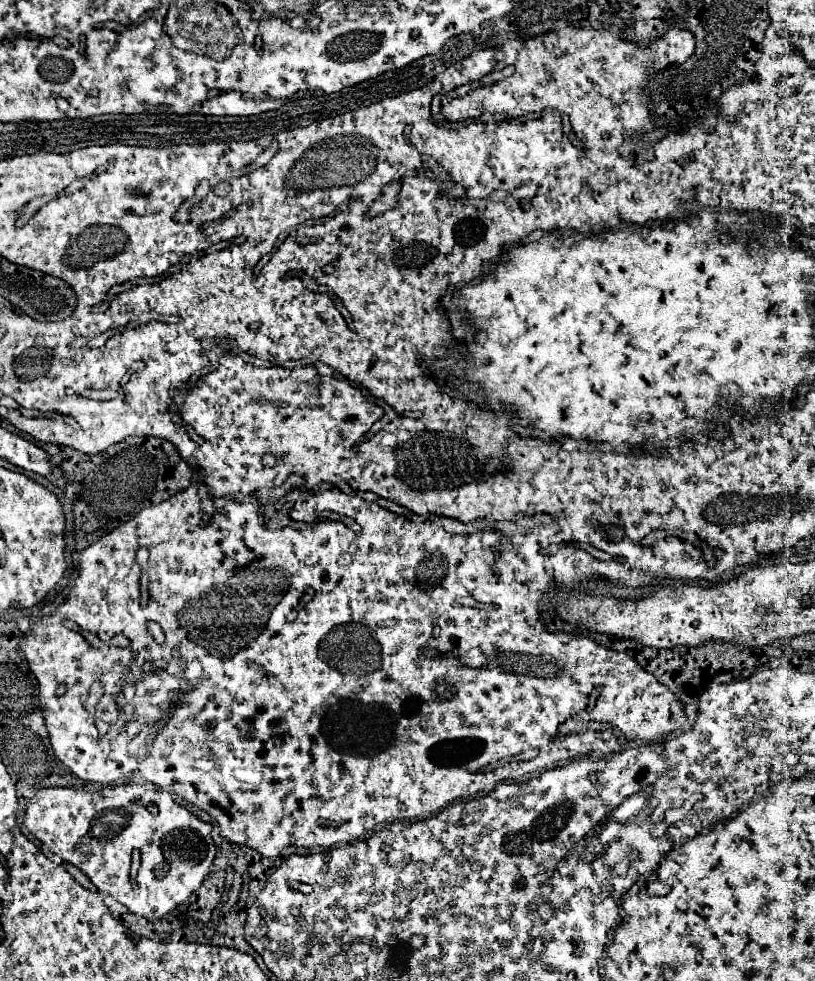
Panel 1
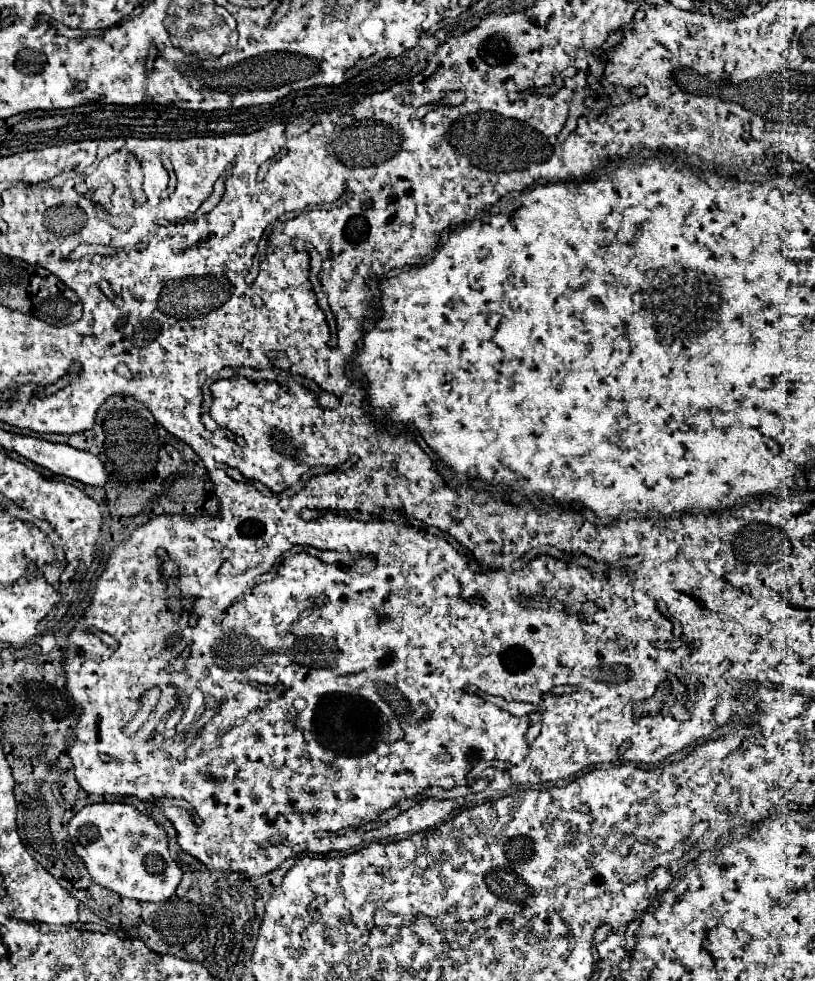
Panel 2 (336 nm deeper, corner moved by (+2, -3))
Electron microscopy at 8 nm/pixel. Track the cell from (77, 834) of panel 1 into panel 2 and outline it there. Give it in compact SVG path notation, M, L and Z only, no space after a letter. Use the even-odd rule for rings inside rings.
M94 803L82 807L70 819L68 833L72 835L74 849L84 859L86 869L96 883L136 901L166 901L174 895L182 879L182 869L170 857L170 852L177 854L183 850L178 845L175 828L162 809L155 807L151 817L159 825L146 815L140 815L132 805Z

